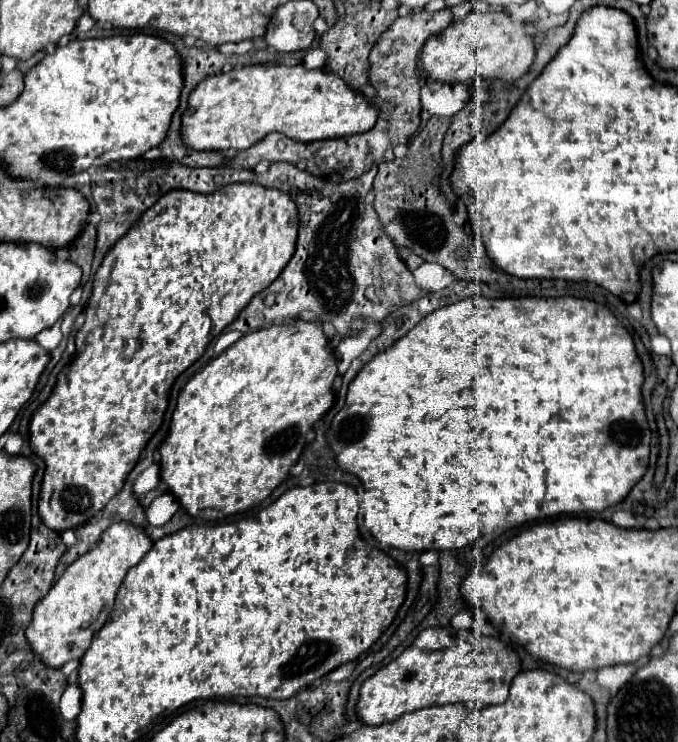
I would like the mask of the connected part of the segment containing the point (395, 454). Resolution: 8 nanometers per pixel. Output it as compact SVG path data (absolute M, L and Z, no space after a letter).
M473 295L433 311L403 339L399 339L399 343L375 355L351 381L345 407L335 415L327 431L327 441L337 455L339 467L359 477L359 485L353 487L359 497L357 516L361 515L360 511L364 512L364 525L379 543L401 551L463 549L480 539L493 541L499 537L499 531L505 533L527 521L555 517L561 513L603 511L621 503L633 485L641 481L649 465L651 431L641 395L643 381L643 363L635 351L631 333L603 305L573 297L487 299L483 295Z

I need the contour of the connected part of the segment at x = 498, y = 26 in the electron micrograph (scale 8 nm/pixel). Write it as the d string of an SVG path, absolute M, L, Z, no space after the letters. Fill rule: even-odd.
M471 11L463 21L451 23L447 31L427 39L423 47L423 77L443 83L459 83L473 77L485 77L491 81L495 79L515 81L529 71L533 61L535 61L535 43L533 35L527 31L527 23L511 19L507 11L487 11L487 13Z

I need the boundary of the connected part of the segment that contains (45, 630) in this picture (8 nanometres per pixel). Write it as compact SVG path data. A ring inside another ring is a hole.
M113 523L101 537L101 543L79 557L67 571L59 577L53 589L37 603L33 621L27 627L27 639L31 649L49 667L63 667L67 661L79 661L91 639L105 625L109 613L113 611L115 595L131 567L135 567L145 553L153 547L151 537L135 527L133 523Z

